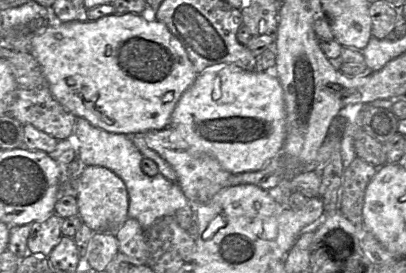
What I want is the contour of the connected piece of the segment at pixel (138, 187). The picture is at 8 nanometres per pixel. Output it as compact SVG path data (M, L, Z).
M77 117L73 140L82 166L106 167L124 182L128 193L128 217L136 219L143 230L164 216L174 215L179 209L191 207L177 183L169 181L160 173L151 177L142 171L143 155L134 146L131 136L107 132L94 127L86 119Z

